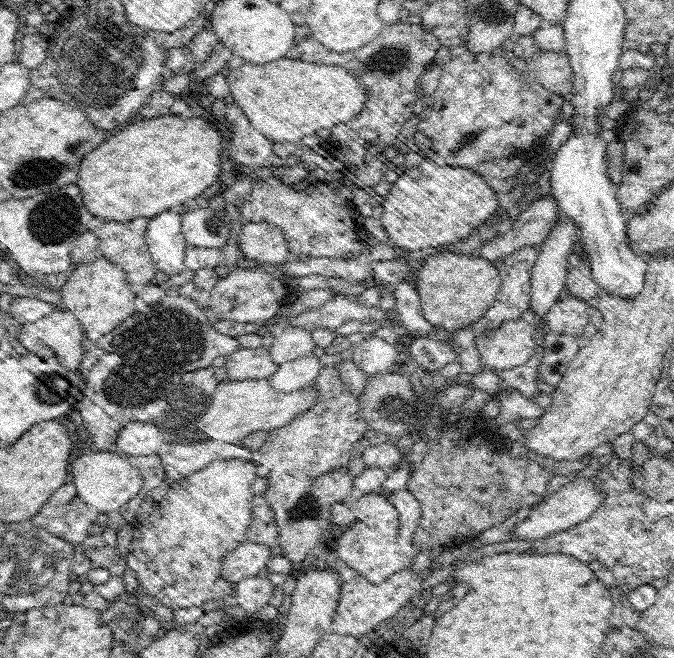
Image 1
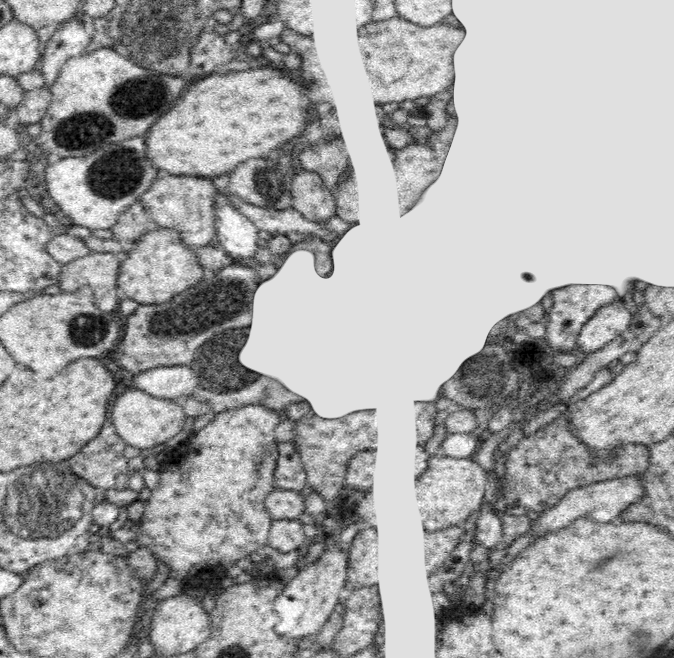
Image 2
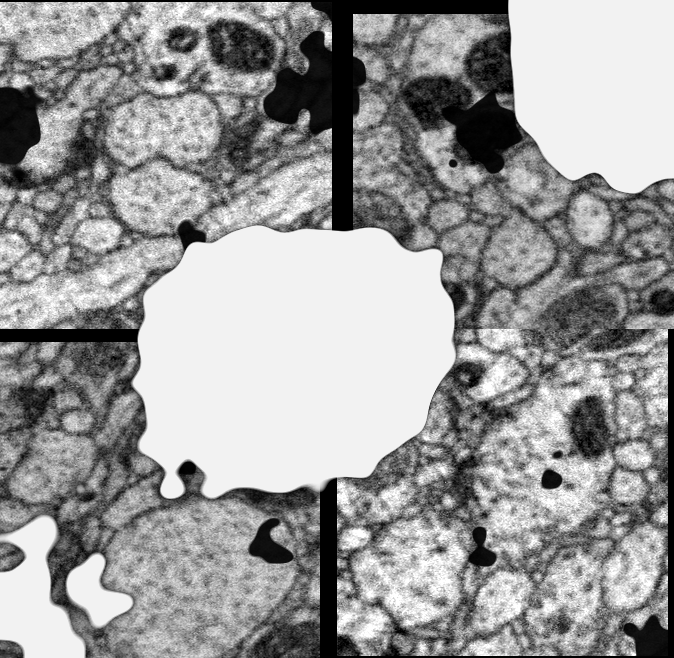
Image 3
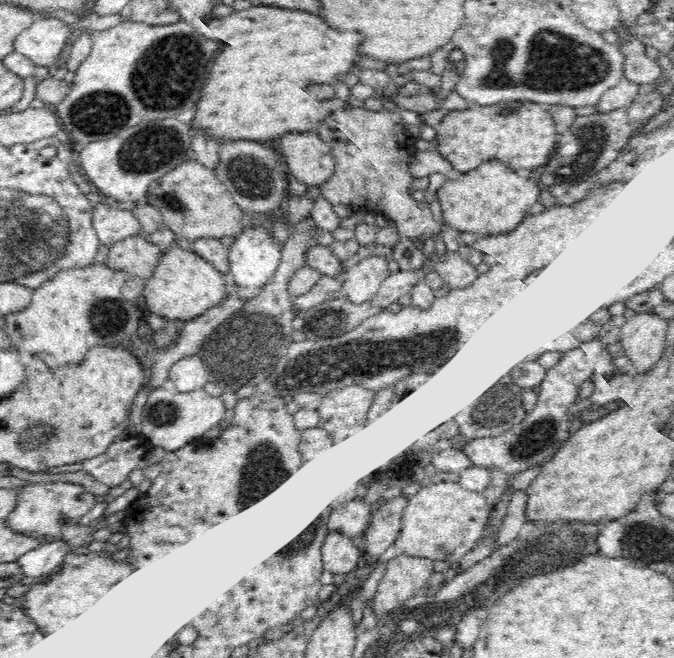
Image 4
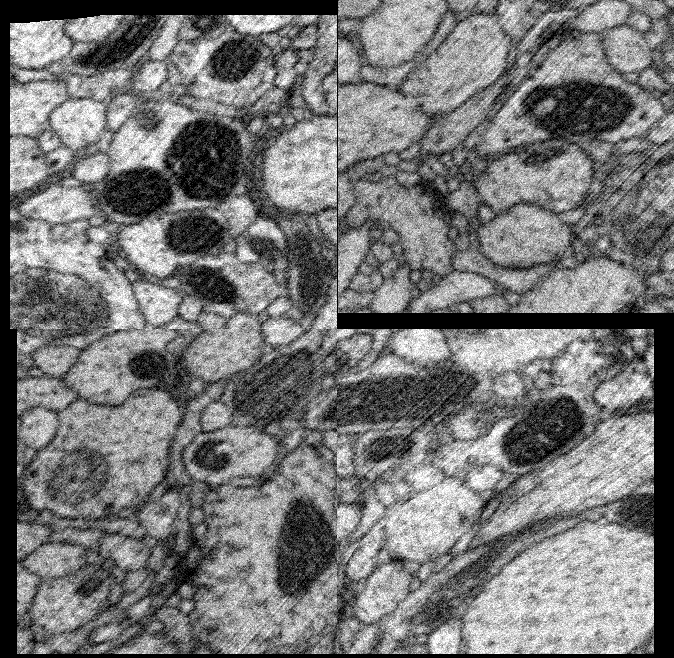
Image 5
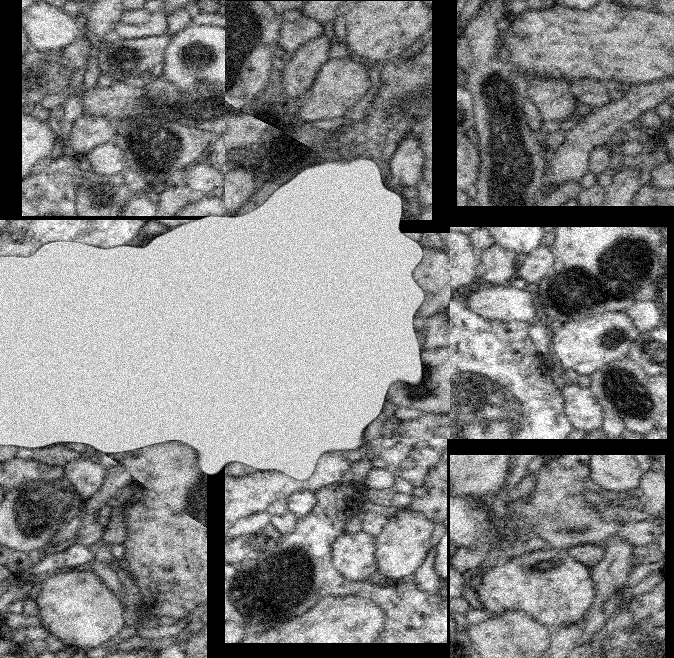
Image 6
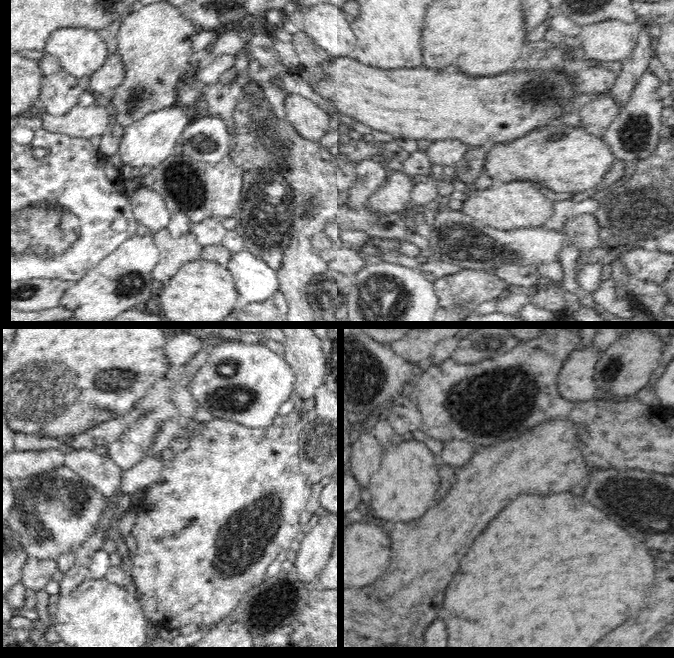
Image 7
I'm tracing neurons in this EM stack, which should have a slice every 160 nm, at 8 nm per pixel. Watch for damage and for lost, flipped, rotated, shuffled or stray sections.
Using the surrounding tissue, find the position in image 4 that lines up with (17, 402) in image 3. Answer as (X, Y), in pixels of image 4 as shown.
(408, 457)

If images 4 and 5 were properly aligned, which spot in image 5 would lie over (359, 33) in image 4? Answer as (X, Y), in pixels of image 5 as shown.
(402, 100)

